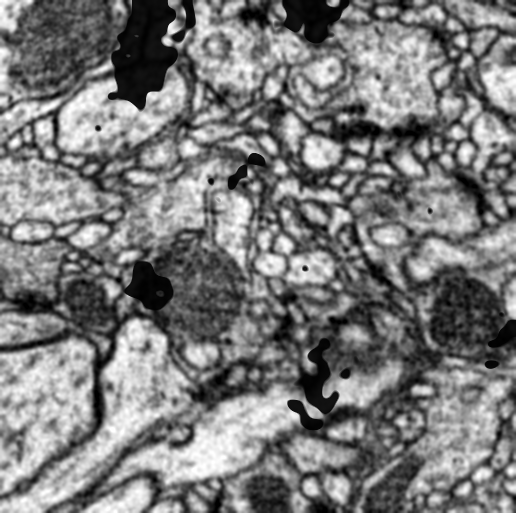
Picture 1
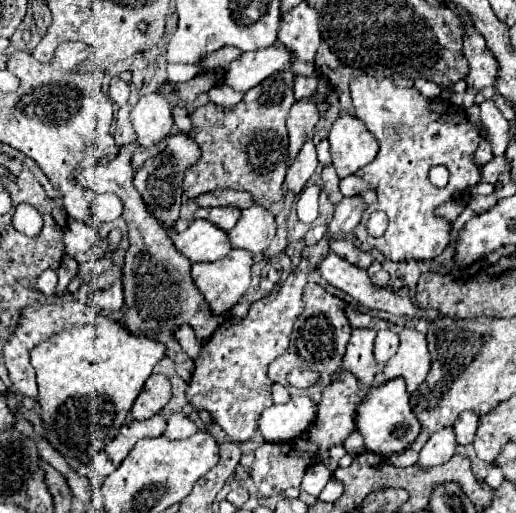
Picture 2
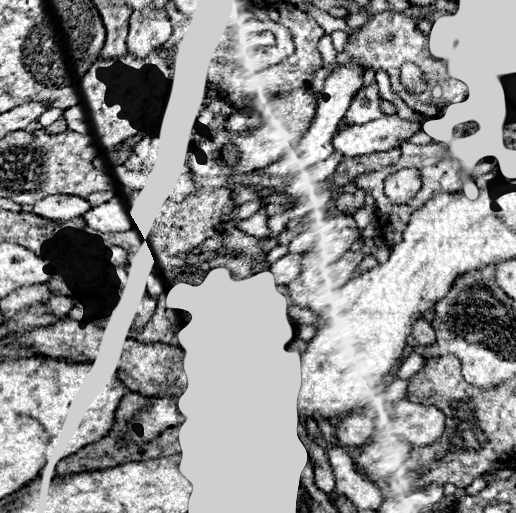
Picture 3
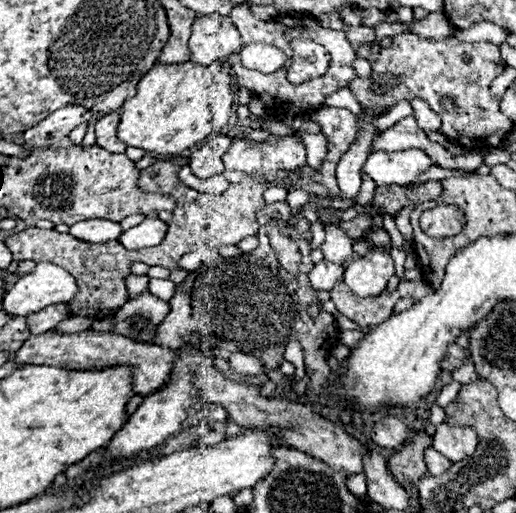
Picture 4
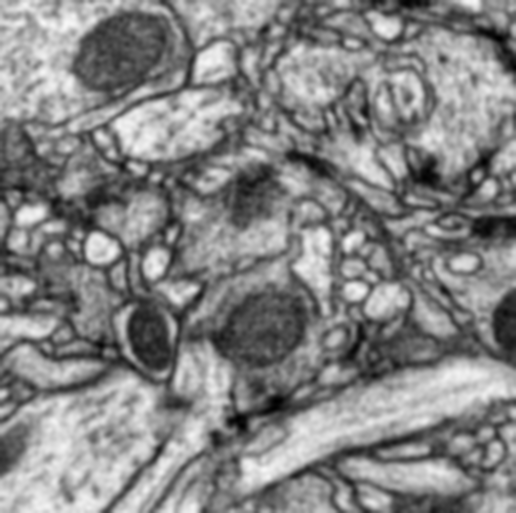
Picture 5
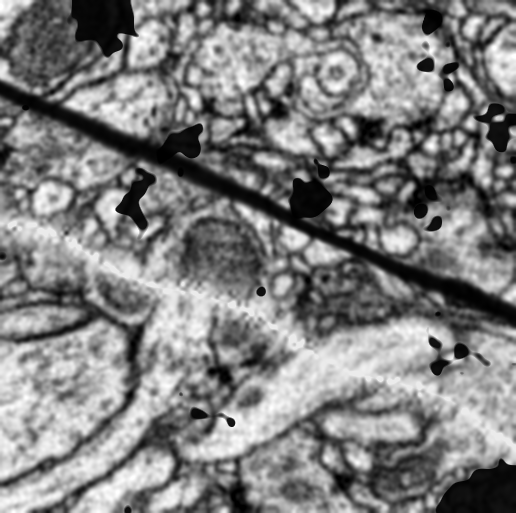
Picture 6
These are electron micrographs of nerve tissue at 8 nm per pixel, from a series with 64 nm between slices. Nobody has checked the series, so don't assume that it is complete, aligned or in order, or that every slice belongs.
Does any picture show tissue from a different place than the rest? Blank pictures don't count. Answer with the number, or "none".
2

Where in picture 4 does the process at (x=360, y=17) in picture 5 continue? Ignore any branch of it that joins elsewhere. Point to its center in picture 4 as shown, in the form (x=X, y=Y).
(x=359, y=35)

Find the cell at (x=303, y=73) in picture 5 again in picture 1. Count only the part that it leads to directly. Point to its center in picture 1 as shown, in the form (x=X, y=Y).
(x=235, y=79)

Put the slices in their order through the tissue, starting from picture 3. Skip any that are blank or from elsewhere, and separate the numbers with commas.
3, 4, 1, 6, 5

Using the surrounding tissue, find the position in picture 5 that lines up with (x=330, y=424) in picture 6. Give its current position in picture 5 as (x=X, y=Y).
(x=342, y=467)

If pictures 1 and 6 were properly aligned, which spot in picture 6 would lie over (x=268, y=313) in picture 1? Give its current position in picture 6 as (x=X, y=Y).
(x=286, y=287)

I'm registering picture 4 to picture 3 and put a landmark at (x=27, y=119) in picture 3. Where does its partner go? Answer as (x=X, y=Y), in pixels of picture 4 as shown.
(x=59, y=134)

